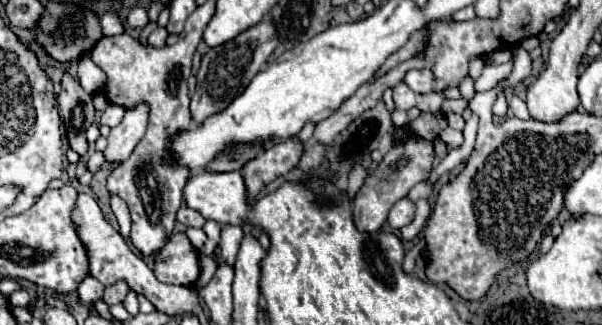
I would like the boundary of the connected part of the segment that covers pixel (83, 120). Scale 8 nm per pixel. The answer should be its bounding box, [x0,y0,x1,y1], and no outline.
[58,71,94,155]

